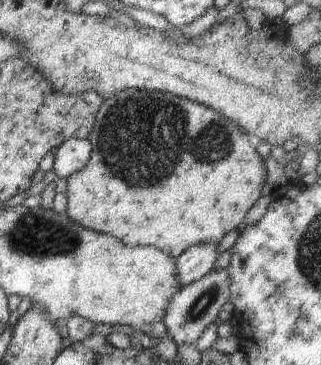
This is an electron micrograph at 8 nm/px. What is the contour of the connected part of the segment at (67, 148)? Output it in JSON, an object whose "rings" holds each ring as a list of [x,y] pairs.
{"rings":[[[71,139],[64,141],[54,151],[54,170],[59,178],[73,175],[81,171],[90,160],[92,152],[91,142],[87,140]]]}

